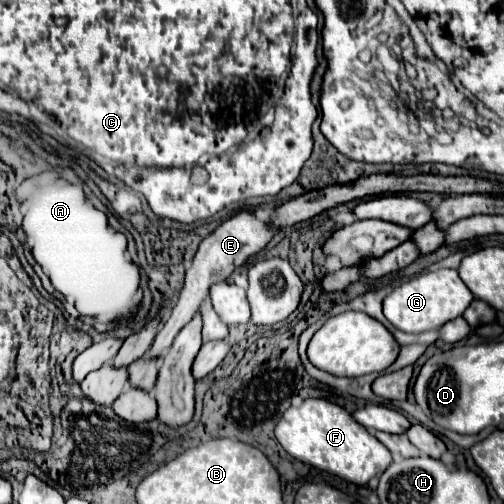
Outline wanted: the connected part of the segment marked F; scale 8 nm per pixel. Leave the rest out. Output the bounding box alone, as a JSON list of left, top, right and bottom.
[274,394,392,486]

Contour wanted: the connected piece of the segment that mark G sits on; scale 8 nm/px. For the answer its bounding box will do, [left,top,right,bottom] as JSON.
[384,268,474,332]

